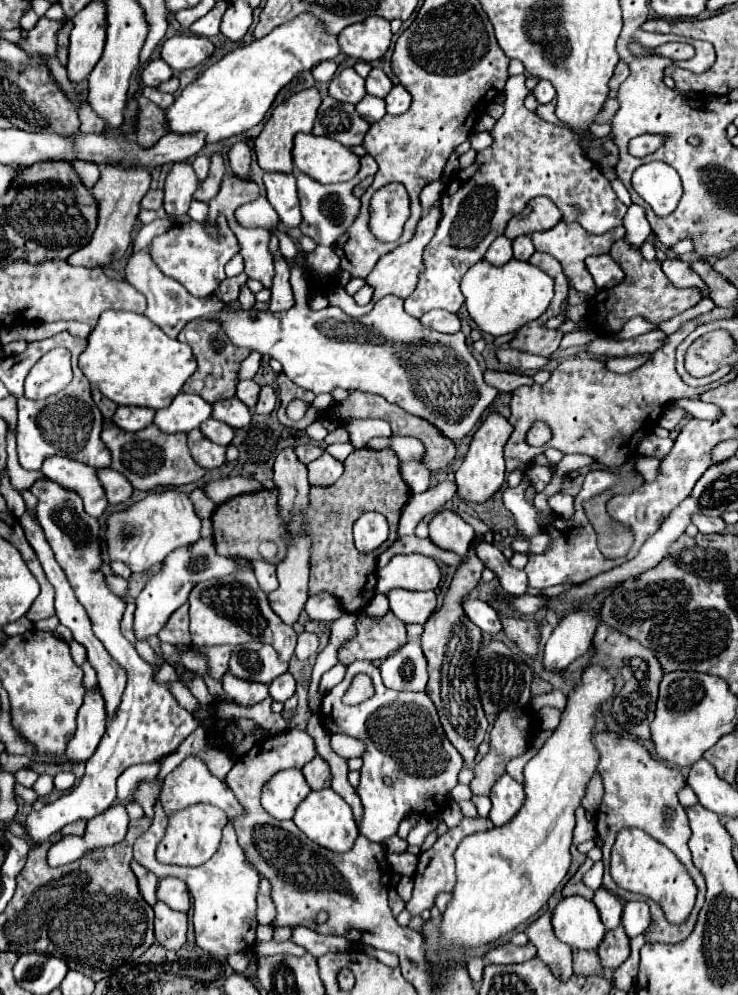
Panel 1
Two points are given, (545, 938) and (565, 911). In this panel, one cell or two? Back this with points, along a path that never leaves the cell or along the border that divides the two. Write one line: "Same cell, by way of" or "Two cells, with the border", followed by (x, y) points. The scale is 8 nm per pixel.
Two cells, with the border (552, 910), (552, 926), (557, 939), (573, 949)

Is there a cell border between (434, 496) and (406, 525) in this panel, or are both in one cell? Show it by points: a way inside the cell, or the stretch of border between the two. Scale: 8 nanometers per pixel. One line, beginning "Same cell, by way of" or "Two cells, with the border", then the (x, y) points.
Same cell, by way of (419, 507)

